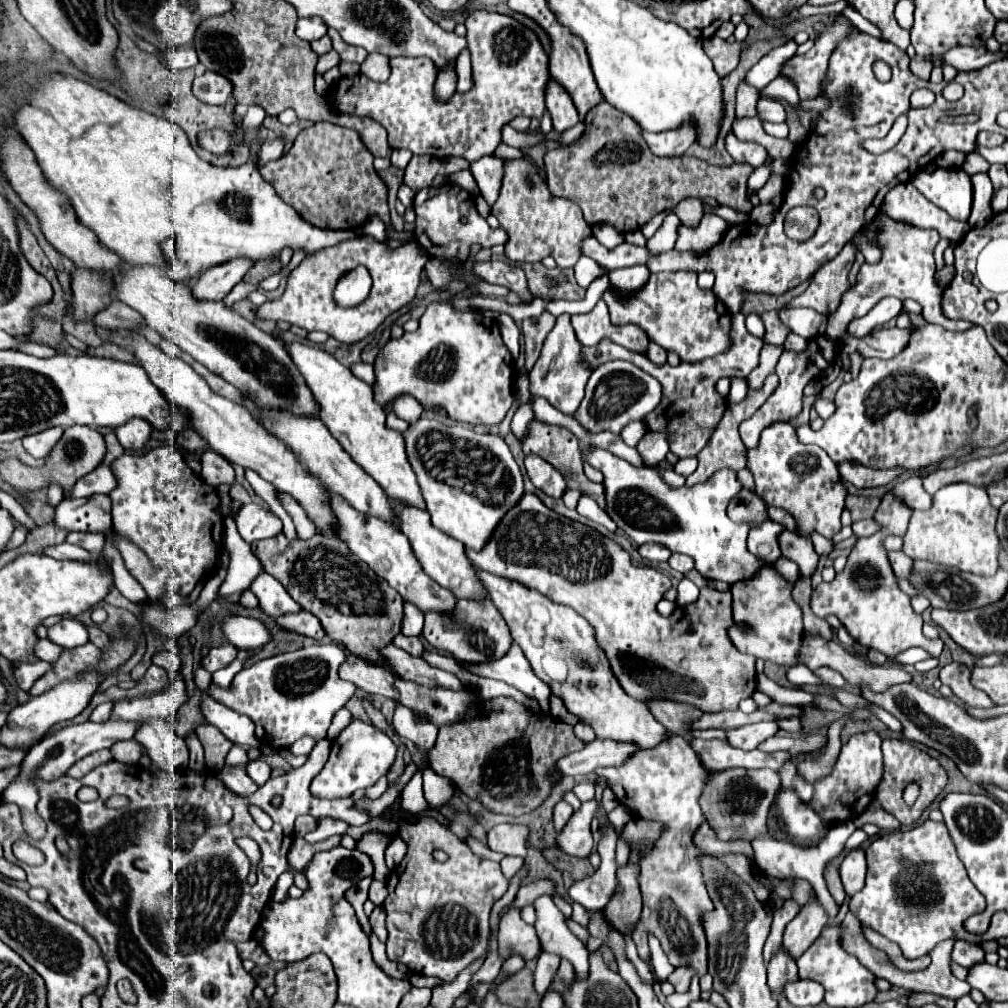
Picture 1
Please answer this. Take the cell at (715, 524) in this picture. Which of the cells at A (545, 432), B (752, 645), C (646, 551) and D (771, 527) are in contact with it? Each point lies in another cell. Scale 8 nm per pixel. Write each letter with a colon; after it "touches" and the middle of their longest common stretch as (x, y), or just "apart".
A: touches (604, 494)
B: touches (750, 577)
C: touches (657, 543)
D: touches (752, 551)

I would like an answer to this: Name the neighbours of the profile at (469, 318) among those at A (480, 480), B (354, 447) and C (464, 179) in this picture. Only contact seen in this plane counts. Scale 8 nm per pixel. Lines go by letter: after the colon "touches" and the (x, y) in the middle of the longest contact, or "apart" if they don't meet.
A: touches (463, 424)
B: touches (374, 401)
C: apart

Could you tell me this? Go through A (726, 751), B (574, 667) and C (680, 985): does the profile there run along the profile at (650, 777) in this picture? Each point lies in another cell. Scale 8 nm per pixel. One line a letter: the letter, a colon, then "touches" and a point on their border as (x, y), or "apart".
A: touches (698, 757)
B: touches (656, 746)
C: touches (688, 965)

